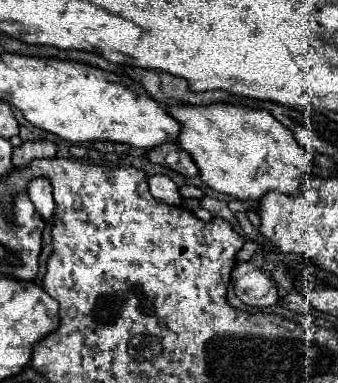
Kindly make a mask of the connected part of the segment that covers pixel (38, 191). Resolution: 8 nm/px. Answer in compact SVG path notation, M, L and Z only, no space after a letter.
M35 178L29 184L27 194L29 194L31 202L35 204L37 212L41 214L41 218L43 220L51 220L53 218L53 210L55 210L55 202L53 202L53 196L51 196L51 184L45 178Z

